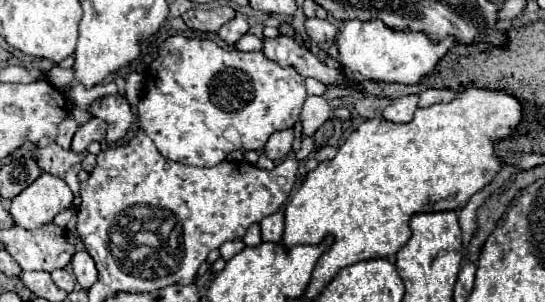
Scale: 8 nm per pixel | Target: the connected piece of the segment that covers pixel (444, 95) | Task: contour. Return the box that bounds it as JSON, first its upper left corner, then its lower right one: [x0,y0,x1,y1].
[418,90,456,106]

